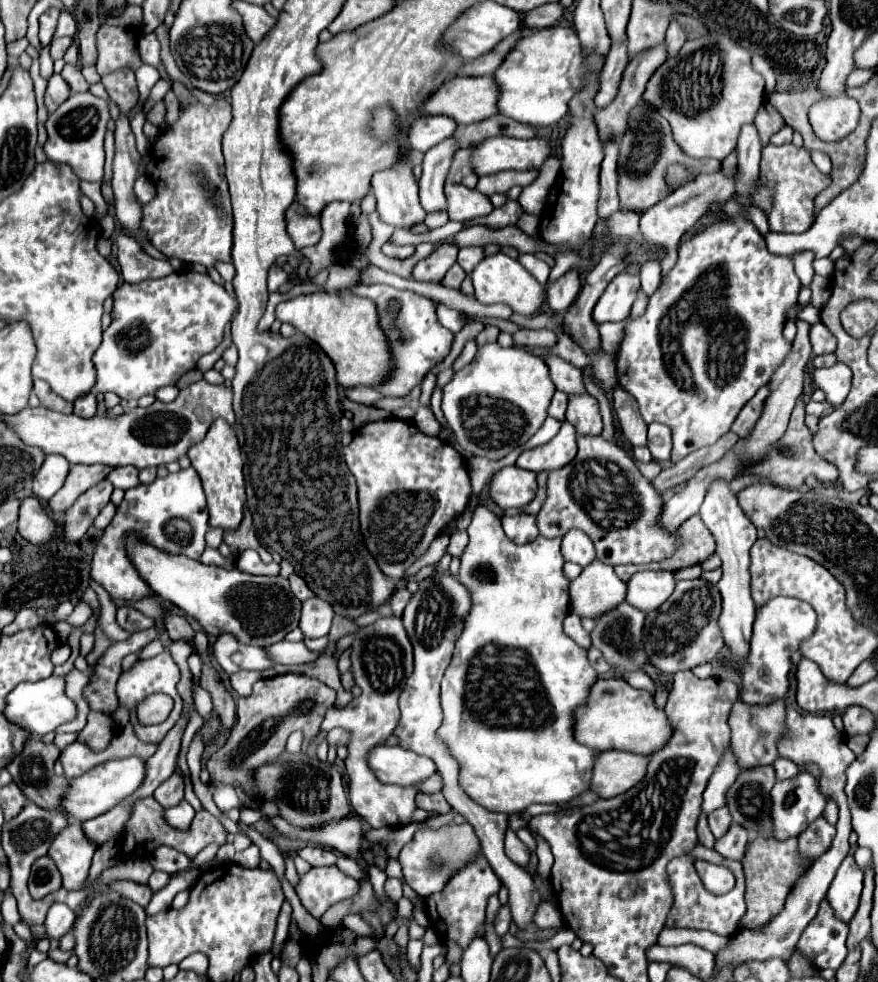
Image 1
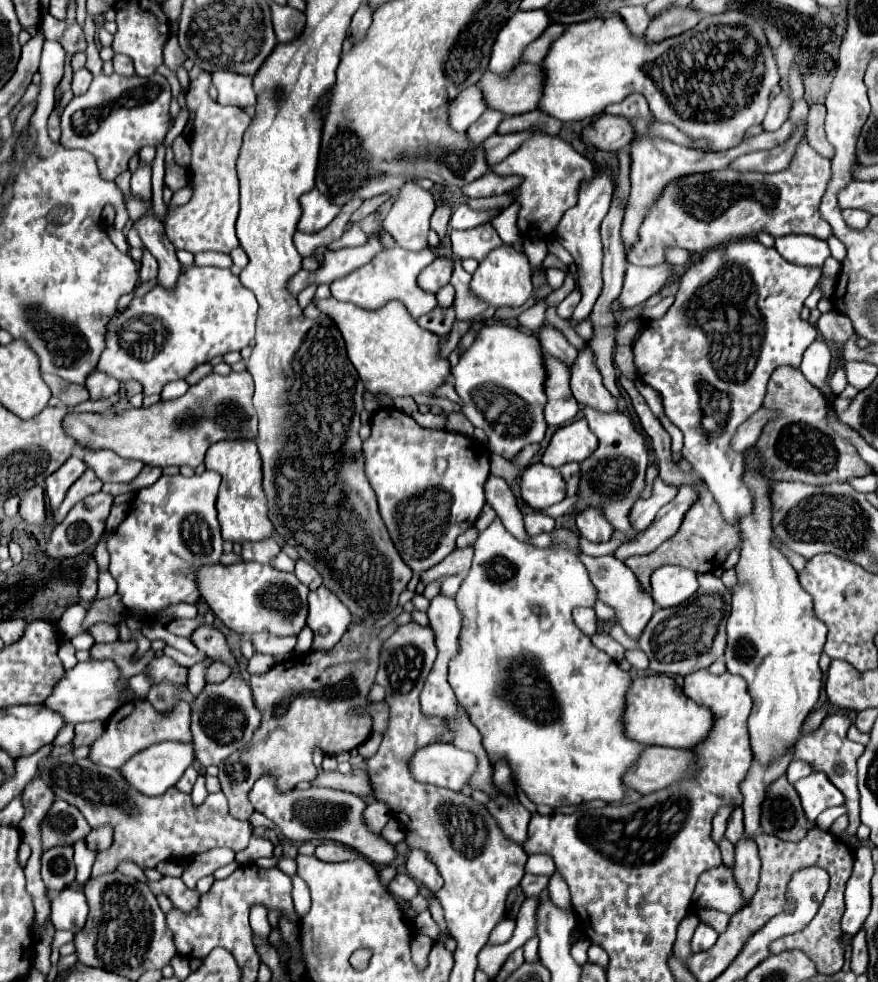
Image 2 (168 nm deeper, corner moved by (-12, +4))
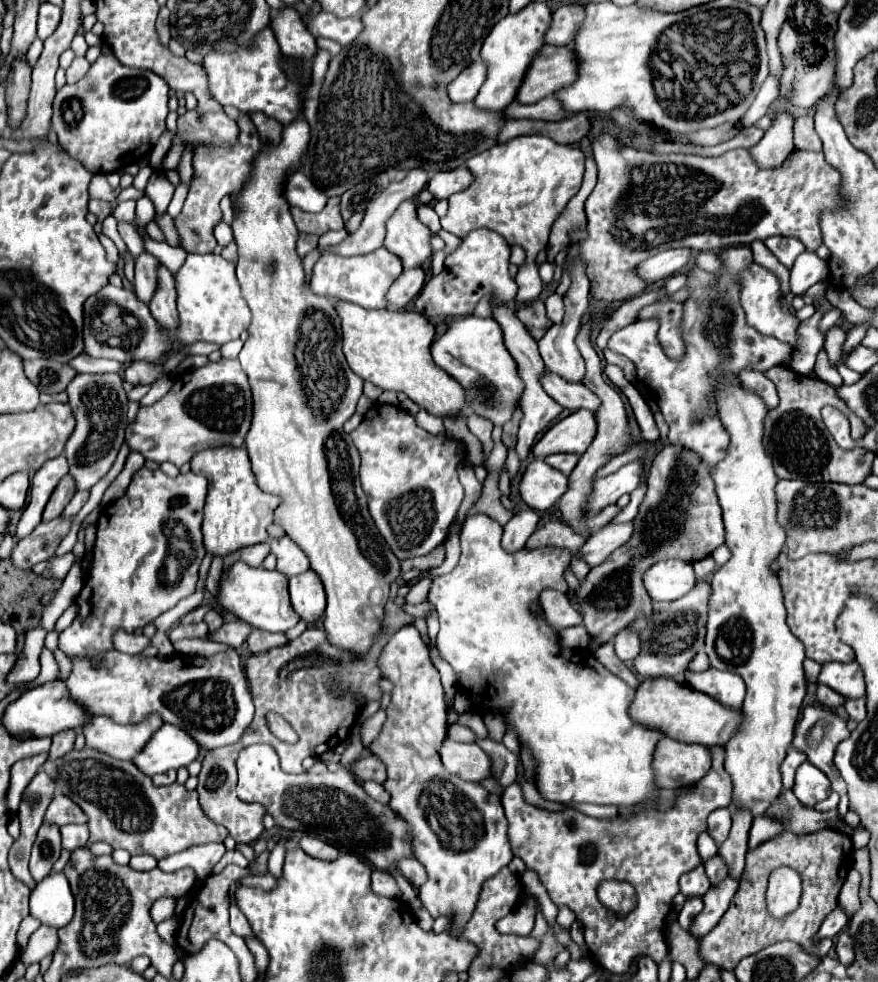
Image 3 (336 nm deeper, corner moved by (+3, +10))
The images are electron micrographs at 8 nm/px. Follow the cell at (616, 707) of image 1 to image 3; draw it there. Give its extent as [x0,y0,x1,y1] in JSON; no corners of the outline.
[631,677,743,747]

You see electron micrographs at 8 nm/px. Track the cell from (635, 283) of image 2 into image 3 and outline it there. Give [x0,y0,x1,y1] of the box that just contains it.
[637,247,695,283]

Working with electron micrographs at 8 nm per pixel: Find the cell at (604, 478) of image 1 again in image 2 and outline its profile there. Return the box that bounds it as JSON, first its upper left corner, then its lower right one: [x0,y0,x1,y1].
[576,409,648,541]

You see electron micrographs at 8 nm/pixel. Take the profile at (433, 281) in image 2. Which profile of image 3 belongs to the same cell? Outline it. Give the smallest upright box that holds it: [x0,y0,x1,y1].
[385,269,425,309]

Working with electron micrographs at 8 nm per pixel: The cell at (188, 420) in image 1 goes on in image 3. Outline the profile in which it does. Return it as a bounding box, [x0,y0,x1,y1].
[125,359,253,467]

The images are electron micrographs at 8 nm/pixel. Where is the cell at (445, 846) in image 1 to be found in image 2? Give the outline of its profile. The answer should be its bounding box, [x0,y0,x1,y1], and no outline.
[406,849,442,893]

